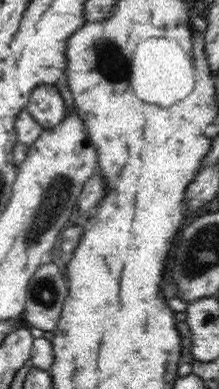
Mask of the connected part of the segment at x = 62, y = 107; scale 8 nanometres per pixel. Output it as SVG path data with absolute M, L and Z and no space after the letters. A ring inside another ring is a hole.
M37 86L31 95L26 111L43 130L59 125L67 114L67 105L56 86Z

